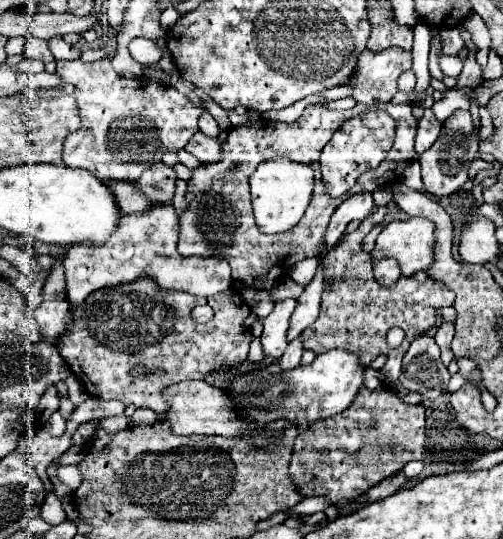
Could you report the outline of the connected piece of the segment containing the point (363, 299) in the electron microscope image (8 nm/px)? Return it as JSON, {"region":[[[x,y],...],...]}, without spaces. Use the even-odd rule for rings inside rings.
{"region":[[[370,219],[362,221],[354,233],[346,235],[348,253],[336,253],[334,247],[322,261],[326,283],[326,289],[322,293],[322,309],[318,319],[300,335],[304,349],[314,351],[316,355],[330,349],[360,351],[362,363],[370,365],[378,355],[390,353],[386,333],[392,327],[400,327],[406,333],[404,343],[410,343],[414,335],[424,335],[436,325],[436,315],[440,307],[454,303],[454,293],[434,279],[426,279],[426,285],[410,285],[410,299],[392,299],[390,293],[386,295],[386,289],[378,285],[372,277],[370,253],[362,249],[362,239],[372,227],[374,225]]]}

